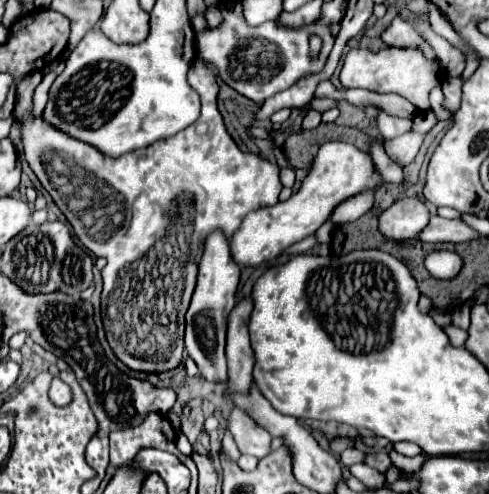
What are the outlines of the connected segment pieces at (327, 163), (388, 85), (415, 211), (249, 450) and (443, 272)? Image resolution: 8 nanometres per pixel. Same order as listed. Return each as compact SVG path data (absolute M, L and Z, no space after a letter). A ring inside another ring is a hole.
M328 141L320 147L316 159L312 161L306 179L302 181L300 189L292 193L292 197L284 203L276 203L274 207L264 207L252 211L240 229L230 239L232 257L240 265L260 265L272 261L280 255L286 247L302 241L304 237L318 231L318 227L332 215L332 211L346 199L360 195L368 189L382 187L384 181L376 171L370 153L360 151L350 143Z
M386 47L378 53L372 53L368 49L348 49L344 67L340 71L340 81L344 87L364 87L376 93L398 93L412 101L420 111L426 111L430 107L428 93L436 83L436 73L434 63L430 63L418 49Z
M404 197L378 215L378 229L392 241L406 241L418 237L418 233L428 225L428 219L428 209L418 197Z
M234 407L228 415L228 431L234 435L238 447L246 455L254 455L262 459L262 455L270 453L270 433L258 427L244 411Z
M434 251L426 257L424 265L430 271L430 275L434 275L436 279L450 279L450 277L458 275L462 261L452 251Z

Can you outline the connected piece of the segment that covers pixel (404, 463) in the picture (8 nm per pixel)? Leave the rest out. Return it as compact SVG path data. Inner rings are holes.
M392 451L390 457L392 457L394 465L400 467L402 471L416 471L416 469L420 469L422 461L426 459L426 457L422 457L422 455L418 455L418 457L402 457L402 455L396 453L396 451Z

